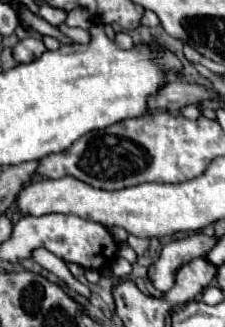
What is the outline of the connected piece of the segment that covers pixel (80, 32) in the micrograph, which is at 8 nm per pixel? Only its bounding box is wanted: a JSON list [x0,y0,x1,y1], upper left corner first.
[60,25,92,43]

